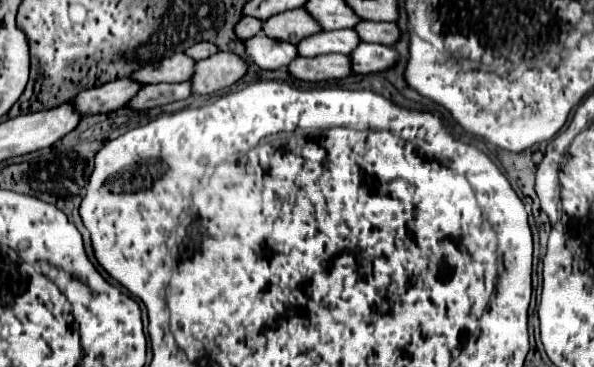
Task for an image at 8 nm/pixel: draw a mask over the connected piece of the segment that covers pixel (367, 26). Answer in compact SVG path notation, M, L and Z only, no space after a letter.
M361 21L355 31L365 43L383 43L383 45L395 45L401 37L401 31L397 23L373 23L373 21Z

